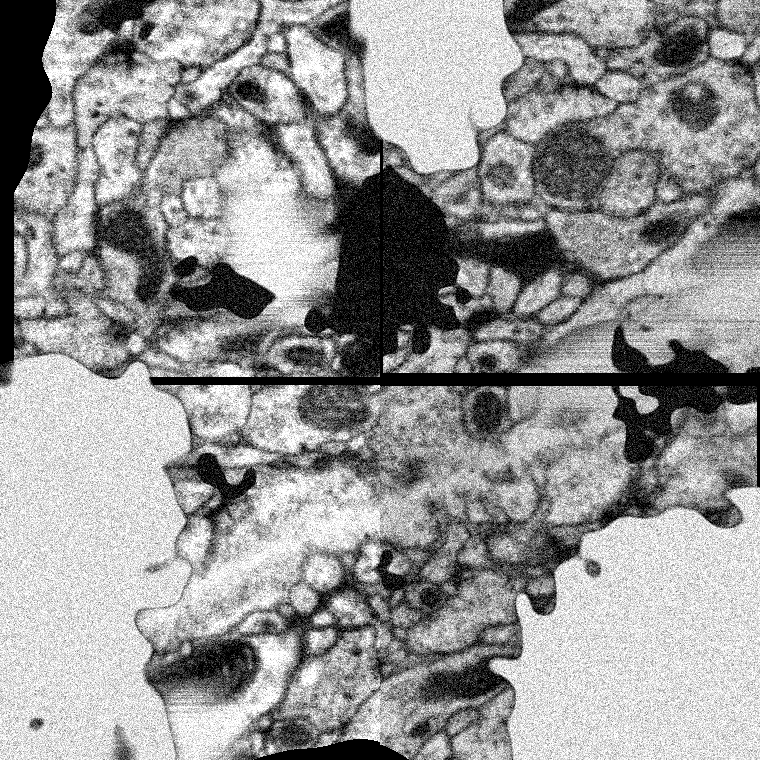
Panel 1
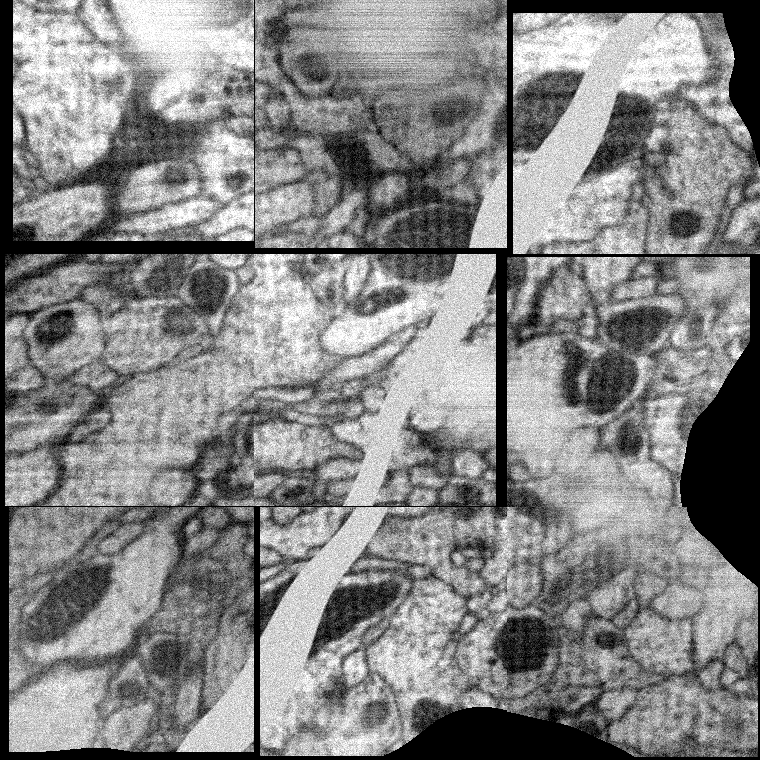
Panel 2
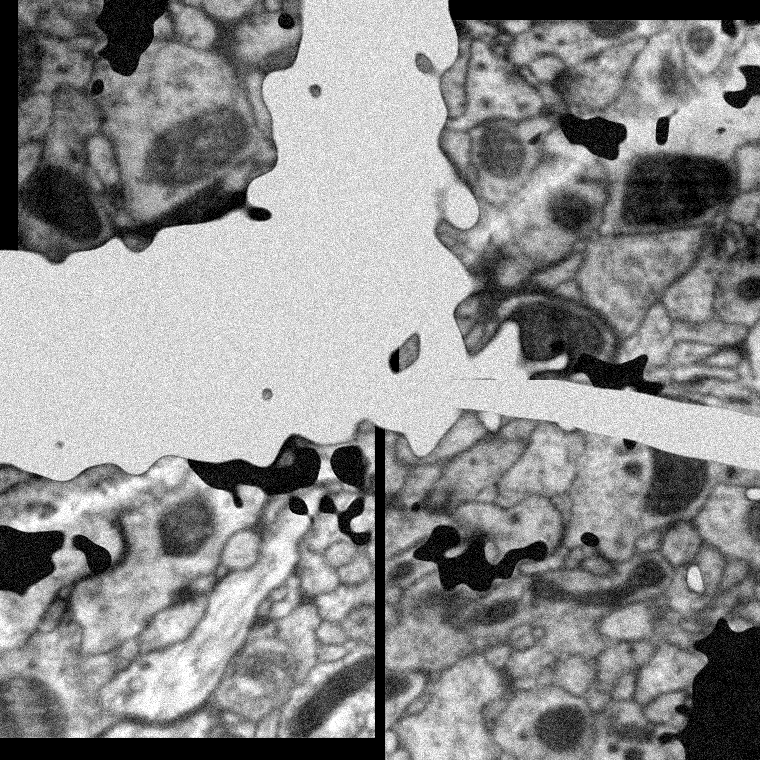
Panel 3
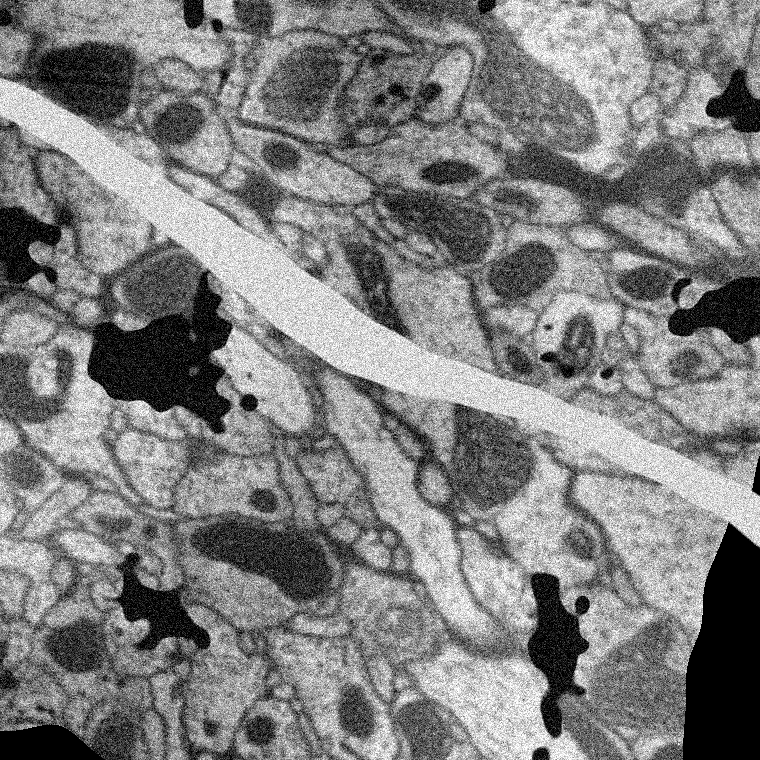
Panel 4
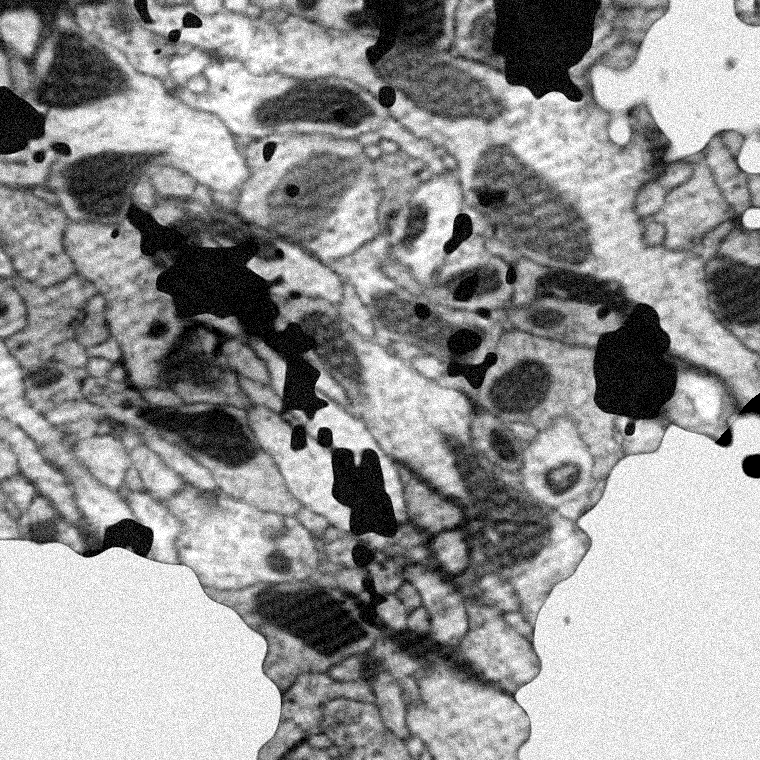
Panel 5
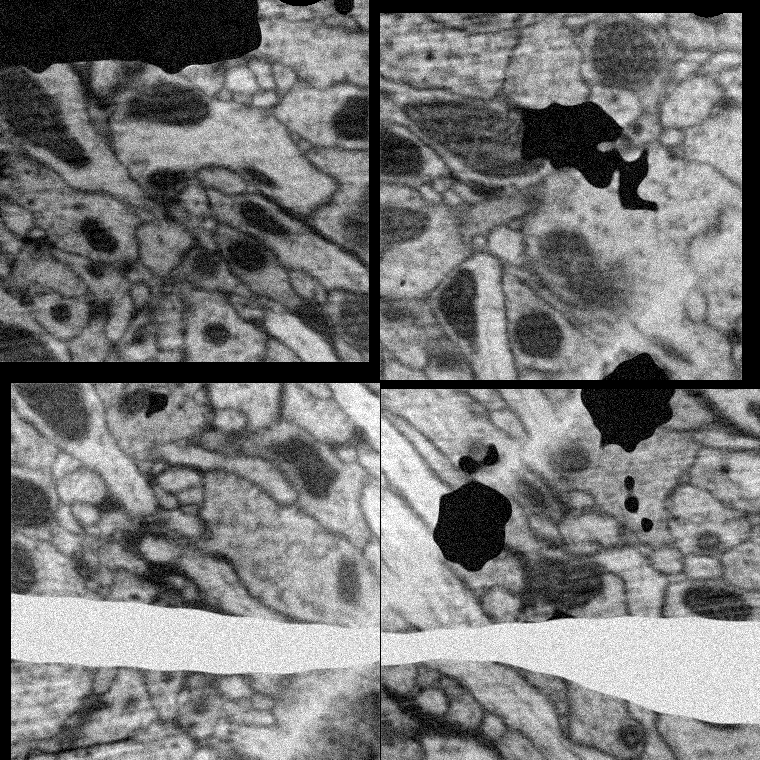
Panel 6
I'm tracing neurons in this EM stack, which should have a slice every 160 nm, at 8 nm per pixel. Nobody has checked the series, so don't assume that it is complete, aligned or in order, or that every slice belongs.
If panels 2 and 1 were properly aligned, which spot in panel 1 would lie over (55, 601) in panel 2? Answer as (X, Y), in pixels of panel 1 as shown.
(188, 669)

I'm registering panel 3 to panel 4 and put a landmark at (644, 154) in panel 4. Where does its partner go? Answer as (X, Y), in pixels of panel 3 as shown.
(83, 190)

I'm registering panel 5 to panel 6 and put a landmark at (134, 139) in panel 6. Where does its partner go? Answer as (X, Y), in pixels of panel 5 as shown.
(74, 124)

